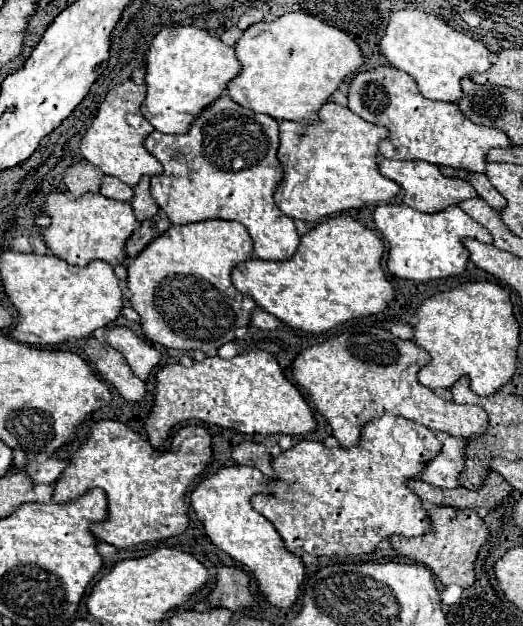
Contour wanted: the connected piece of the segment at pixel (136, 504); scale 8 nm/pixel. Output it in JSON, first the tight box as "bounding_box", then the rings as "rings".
{"bounding_box":[52,420,210,548],"rings":[[[96,420],[86,440],[72,452],[68,466],[52,484],[54,502],[70,502],[86,490],[100,486],[108,498],[108,518],[90,526],[92,534],[116,548],[128,548],[178,536],[188,526],[184,496],[210,464],[210,434],[202,426],[182,426],[166,450],[156,450],[122,422]]]}

